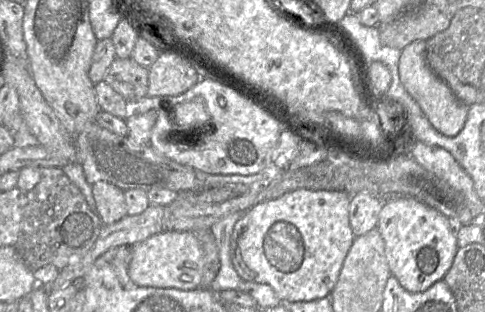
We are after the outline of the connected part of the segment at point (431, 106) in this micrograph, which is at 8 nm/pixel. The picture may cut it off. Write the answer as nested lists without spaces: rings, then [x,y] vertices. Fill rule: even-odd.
[[[416,40],[407,45],[399,59],[399,77],[407,92],[419,104],[420,108],[441,134],[453,137],[464,127],[469,106],[461,102],[429,67],[426,60],[426,41]]]

